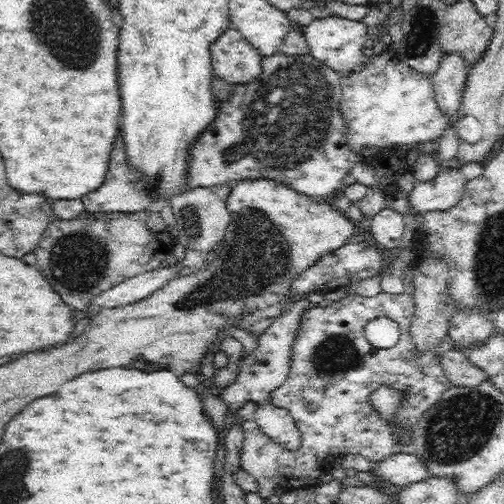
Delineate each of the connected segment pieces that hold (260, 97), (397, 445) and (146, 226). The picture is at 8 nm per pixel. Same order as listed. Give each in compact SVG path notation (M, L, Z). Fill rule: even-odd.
M280 52L262 58L262 72L258 78L252 82L244 82L242 84L234 84L232 86L232 94L228 100L218 101L218 110L216 110L216 118L214 122L204 128L204 132L196 138L196 142L192 142L192 148L188 150L188 168L189 174L188 187L196 189L197 187L205 187L211 189L215 185L224 185L228 182L240 182L246 179L267 179L288 184L290 188L294 188L296 192L302 192L308 197L320 199L329 194L337 194L343 184L343 180L348 175L356 162L362 160L361 155L356 154L351 146L347 143L346 123L339 109L339 102L342 94L341 87L342 74L336 72L333 68L326 66L323 62L316 60L310 52L306 54L282 54Z
M380 291L370 297L353 295L341 298L326 308L311 305L301 317L300 328L296 333L292 345L291 366L288 378L284 384L270 393L270 400L274 406L285 408L294 417L298 430L300 431L301 446L296 451L285 449L266 436L258 424L256 424L254 414L257 405L252 400L248 400L242 408L236 412L237 419L244 429L244 442L240 452L240 466L248 474L252 475L258 483L258 494L268 502L274 501L274 490L284 491L283 488L292 486L294 489L305 488L307 486L317 486L320 476L330 472L333 465L348 454L358 454L368 460L380 462L398 453L415 453L412 444L402 444L396 439L394 429L388 425L386 419L378 416L378 412L372 408L372 403L368 401L370 394L379 386L391 386L404 394L403 401L399 406L399 412L395 414L397 426L404 428L414 428L421 415L425 413L451 386L450 380L444 374L438 353L420 352L412 342L410 334L410 324L413 318L415 303L413 295L407 293L388 294ZM380 317L390 318L398 323L400 327L400 339L395 346L388 348L376 348L368 342L365 337L365 326L368 322Z
M142 211L140 213L99 213L88 215L84 212L79 218L70 220L54 219L46 228L43 238L33 251L36 255L36 266L44 274L44 278L52 284L52 288L64 298L66 305L74 310L87 311L90 301L100 292L114 288L116 284L124 282L148 270L156 270L167 264L171 259L174 238L169 232L164 219L158 212Z

